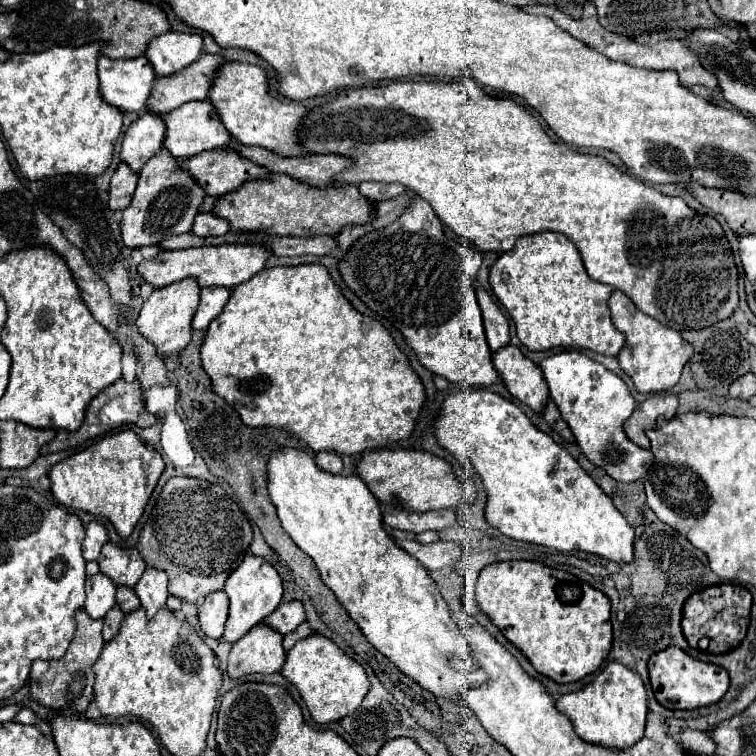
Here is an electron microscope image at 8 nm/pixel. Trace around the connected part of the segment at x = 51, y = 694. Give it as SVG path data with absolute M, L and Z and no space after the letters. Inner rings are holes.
M85 610L77 612L77 632L67 648L65 658L45 662L45 660L35 660L31 668L31 698L37 700L39 704L55 710L55 712L77 712L83 714L87 712L89 704L93 702L93 670L91 666L97 662L101 656L101 650L105 646L103 636L101 636L103 620L93 620L87 616Z

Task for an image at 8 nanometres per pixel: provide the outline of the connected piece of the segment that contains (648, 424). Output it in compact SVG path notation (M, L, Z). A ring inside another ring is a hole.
M651 396L645 402L637 404L633 414L625 420L623 430L631 442L641 448L649 448L649 438L645 436L647 428L653 428L659 416L673 418L677 412L677 396Z

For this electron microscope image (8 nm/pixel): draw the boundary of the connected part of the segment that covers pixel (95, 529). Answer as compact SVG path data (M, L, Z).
M91 522L87 526L85 540L83 540L83 558L87 562L97 560L105 542L107 542L107 530L105 530L105 526L101 522Z

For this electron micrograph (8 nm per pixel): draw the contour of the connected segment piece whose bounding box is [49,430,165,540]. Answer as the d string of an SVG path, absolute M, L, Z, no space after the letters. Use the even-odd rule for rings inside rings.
M125 430L55 464L49 478L51 492L59 504L109 520L117 534L127 540L143 516L163 470L165 462L161 454L155 448L149 450L133 430Z

